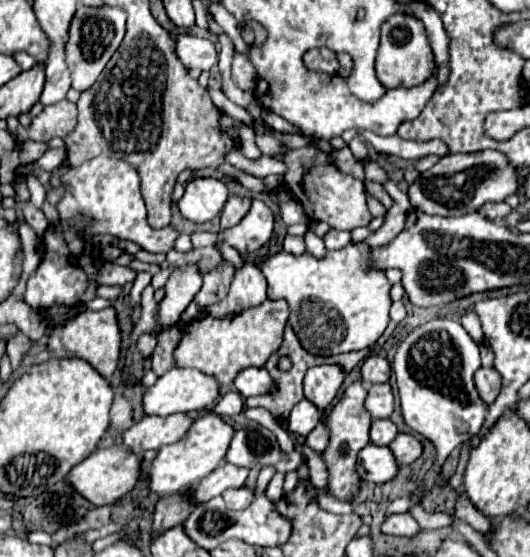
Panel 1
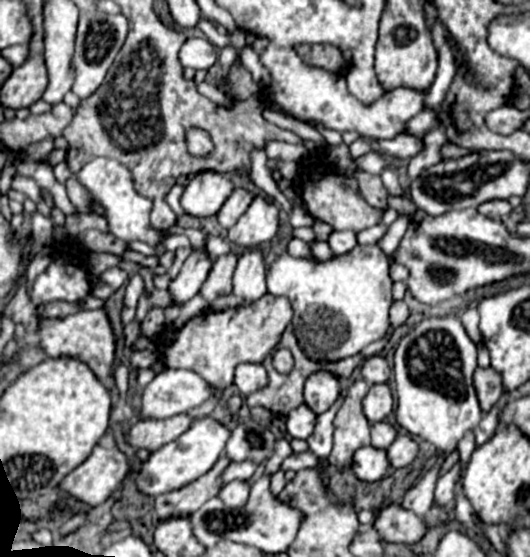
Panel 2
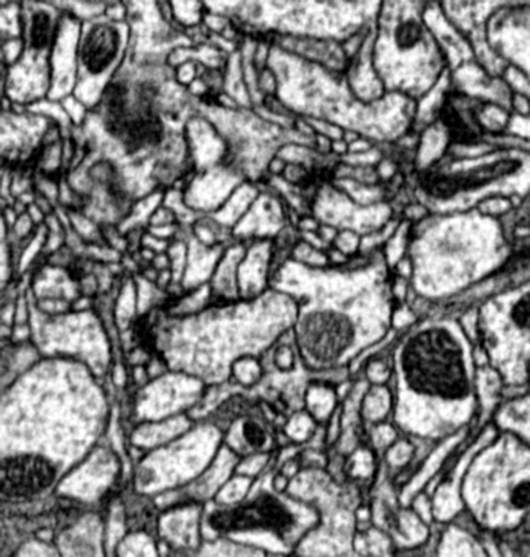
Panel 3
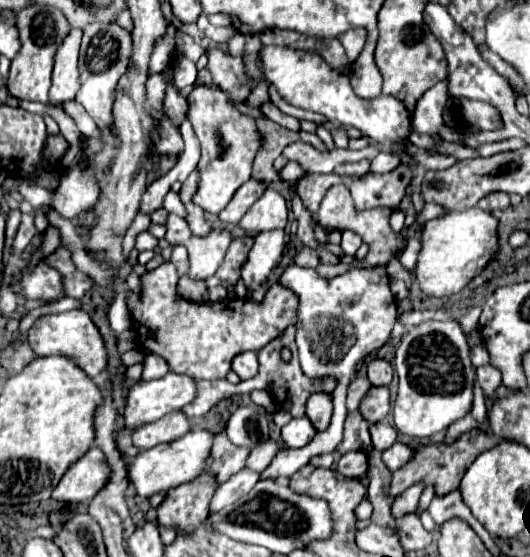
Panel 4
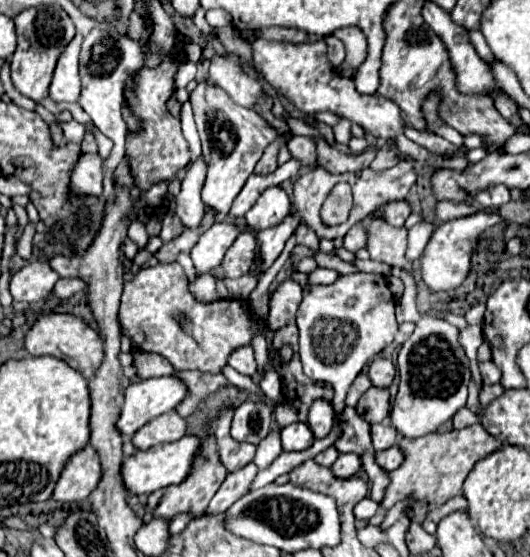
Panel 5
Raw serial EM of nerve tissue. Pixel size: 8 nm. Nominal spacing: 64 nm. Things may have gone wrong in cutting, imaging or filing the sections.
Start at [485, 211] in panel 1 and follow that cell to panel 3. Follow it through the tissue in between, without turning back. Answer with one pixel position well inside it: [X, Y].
[498, 207]

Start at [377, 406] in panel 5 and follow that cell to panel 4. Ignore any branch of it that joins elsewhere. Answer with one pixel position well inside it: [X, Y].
[376, 406]

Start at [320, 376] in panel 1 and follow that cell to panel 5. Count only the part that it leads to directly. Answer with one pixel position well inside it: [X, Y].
[321, 418]

